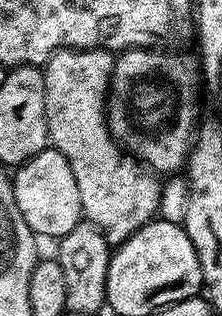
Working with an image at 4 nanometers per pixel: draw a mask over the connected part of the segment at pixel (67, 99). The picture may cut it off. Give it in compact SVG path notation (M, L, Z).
M93 47L87 51L63 49L57 51L44 65L44 105L50 134L49 146L64 153L68 165L72 165L76 189L80 189L82 214L100 229L100 233L112 245L123 243L128 237L135 235L145 223L151 222L159 214L158 206L162 203L159 176L139 163L133 155L123 151L106 127L106 96L110 89L115 58L115 52L105 51L103 47Z

